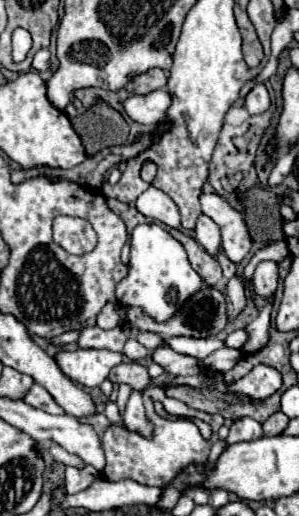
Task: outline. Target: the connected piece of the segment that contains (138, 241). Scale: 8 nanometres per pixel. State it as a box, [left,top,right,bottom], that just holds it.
[116,223,202,321]

